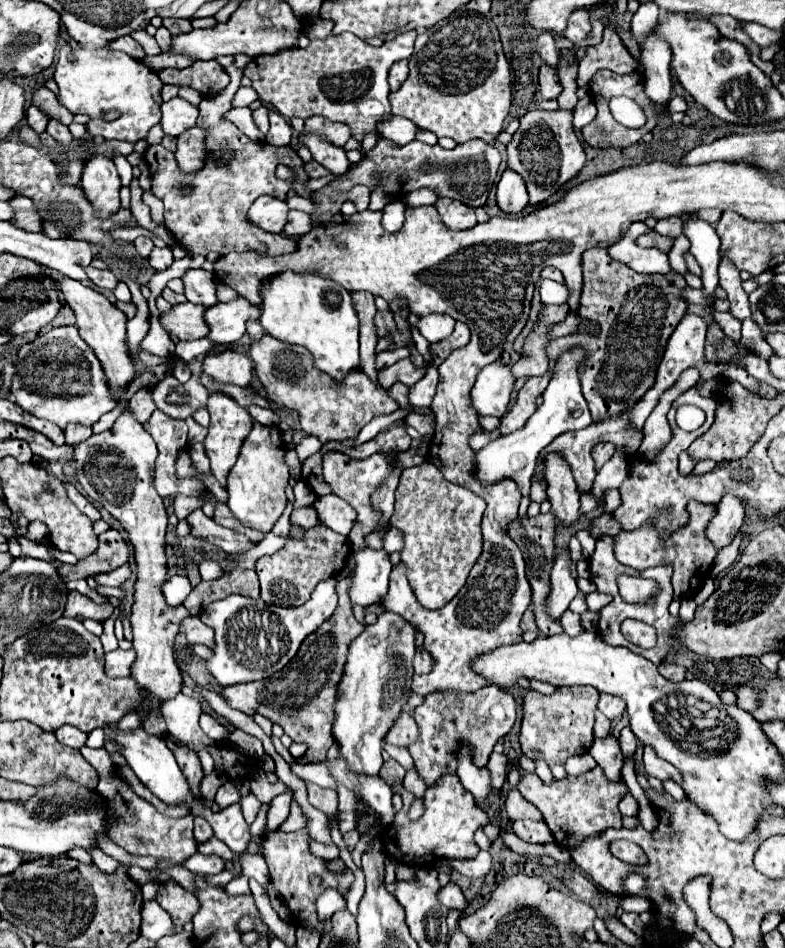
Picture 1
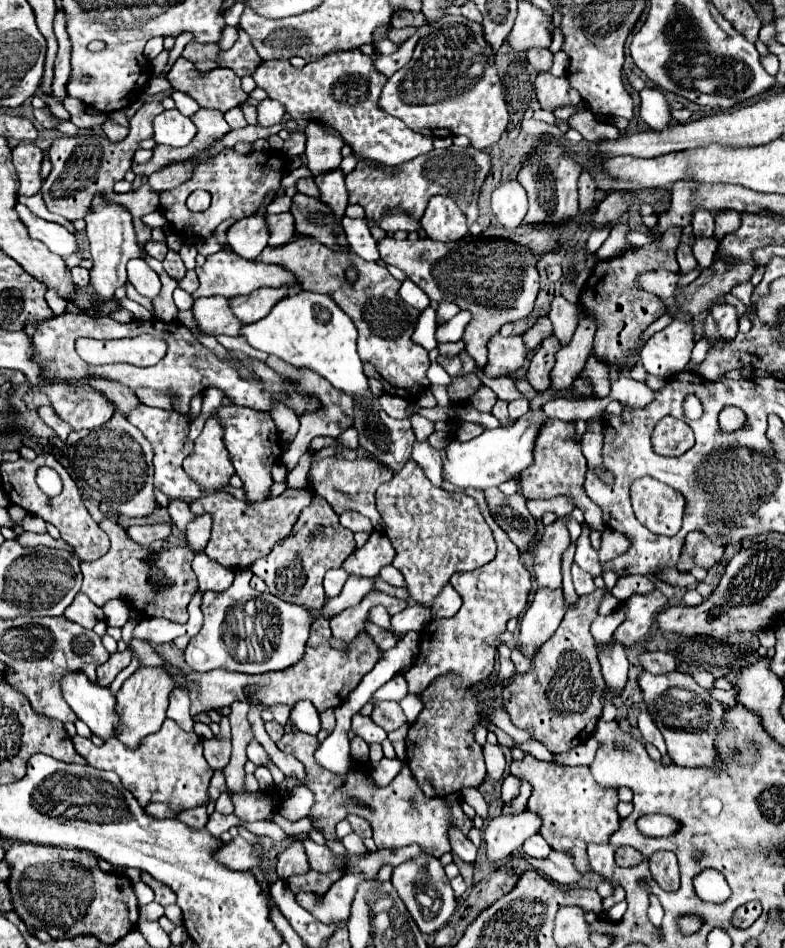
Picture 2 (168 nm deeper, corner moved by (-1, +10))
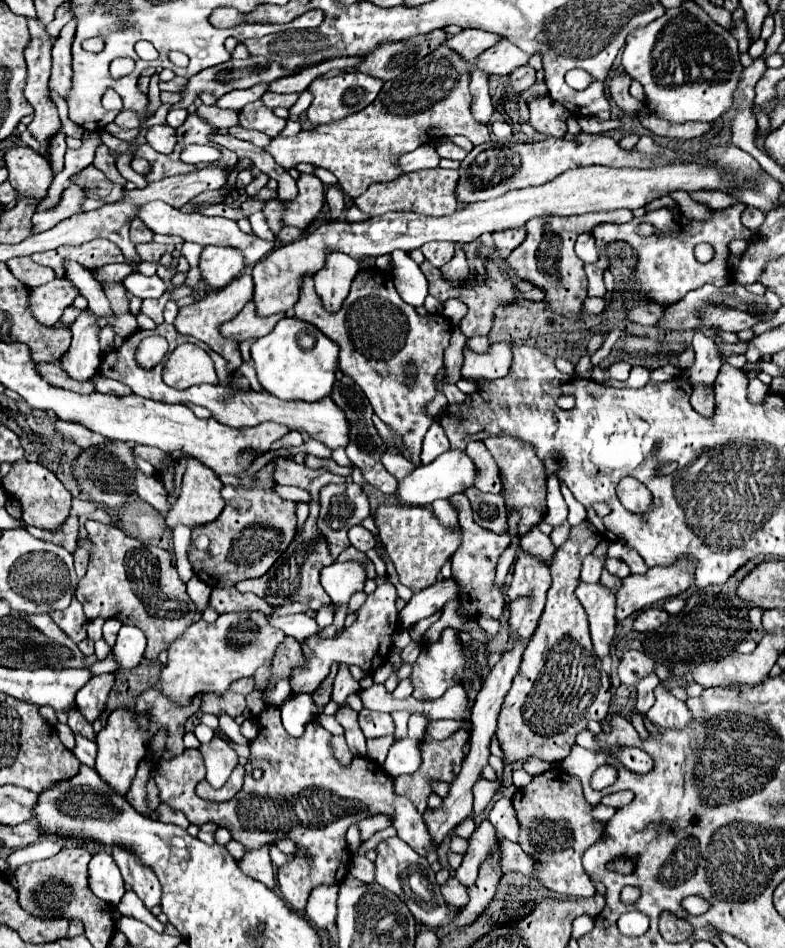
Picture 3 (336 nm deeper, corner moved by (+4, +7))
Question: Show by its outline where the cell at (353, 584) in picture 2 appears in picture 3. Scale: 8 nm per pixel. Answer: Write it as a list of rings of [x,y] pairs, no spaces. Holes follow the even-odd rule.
[[[296,613],[296,615],[268,615],[268,621],[272,627],[284,631],[290,637],[296,637],[298,641],[306,639],[308,635],[316,635],[318,625],[314,617],[308,617],[304,613]]]

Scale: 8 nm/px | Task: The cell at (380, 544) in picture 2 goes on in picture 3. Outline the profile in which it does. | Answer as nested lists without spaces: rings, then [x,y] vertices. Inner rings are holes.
[[[332,563],[328,567],[322,569],[320,573],[320,583],[324,587],[324,591],[332,597],[332,603],[338,605],[338,613],[334,615],[334,623],[322,633],[322,637],[336,637],[342,627],[344,627],[344,619],[346,619],[346,607],[348,607],[348,599],[354,591],[362,591],[366,581],[366,573],[364,573],[364,565],[360,563]]]

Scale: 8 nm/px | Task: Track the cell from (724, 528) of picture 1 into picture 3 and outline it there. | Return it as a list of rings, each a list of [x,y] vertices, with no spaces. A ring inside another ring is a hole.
[[[688,559],[678,561],[668,569],[648,569],[644,575],[628,575],[616,593],[616,621],[654,605],[656,601],[670,599],[684,593],[692,581],[694,563]]]

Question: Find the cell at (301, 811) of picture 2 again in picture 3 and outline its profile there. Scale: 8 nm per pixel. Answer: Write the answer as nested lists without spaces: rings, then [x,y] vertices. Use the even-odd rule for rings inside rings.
[[[270,845],[262,847],[262,849],[256,849],[256,851],[246,851],[244,859],[238,861],[238,865],[246,875],[250,875],[256,881],[264,883],[266,887],[274,889],[276,887],[276,875],[274,875],[274,867],[270,863],[268,849],[270,849]]]

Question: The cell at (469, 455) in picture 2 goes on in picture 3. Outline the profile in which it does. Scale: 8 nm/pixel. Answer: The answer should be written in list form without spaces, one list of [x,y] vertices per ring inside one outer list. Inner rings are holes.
[[[450,449],[436,457],[430,465],[420,465],[410,475],[398,481],[398,489],[392,493],[398,505],[410,505],[410,507],[428,507],[436,499],[450,499],[454,493],[462,493],[462,489],[472,487],[472,481],[476,477],[474,463],[466,453],[458,453],[456,449]]]

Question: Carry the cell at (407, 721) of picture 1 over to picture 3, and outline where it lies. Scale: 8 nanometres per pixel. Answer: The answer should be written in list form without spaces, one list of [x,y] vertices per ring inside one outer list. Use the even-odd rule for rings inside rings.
[[[362,709],[358,713],[358,723],[360,723],[360,729],[366,739],[384,737],[384,735],[394,733],[394,721],[392,721],[392,715],[388,715],[388,713]]]

